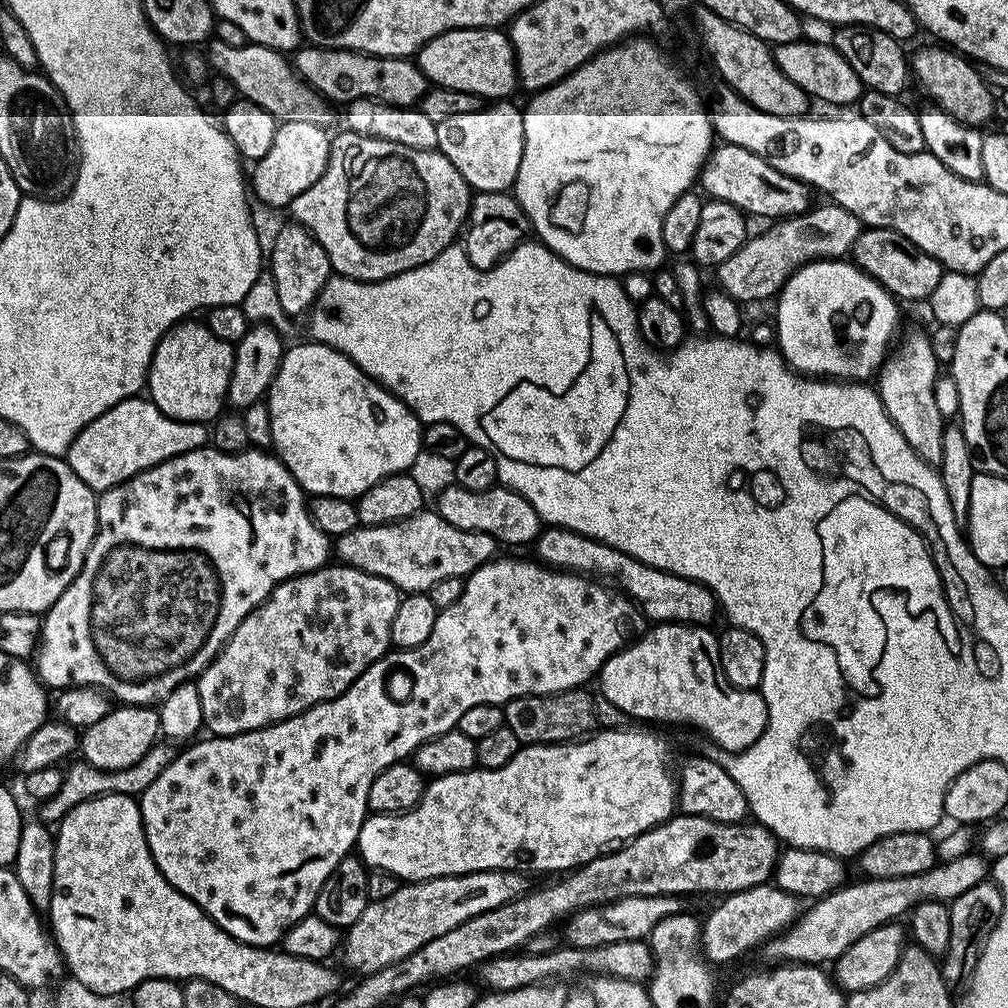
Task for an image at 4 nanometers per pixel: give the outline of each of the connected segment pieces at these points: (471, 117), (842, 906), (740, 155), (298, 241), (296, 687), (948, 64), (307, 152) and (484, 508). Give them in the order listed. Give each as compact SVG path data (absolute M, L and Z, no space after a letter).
M496 102L474 114L458 114L436 125L436 148L454 162L454 170L476 192L506 192L515 185L524 153L524 113L508 103L512 102Z
M971 850L960 858L937 863L935 868L913 876L882 878L881 880L861 879L861 884L845 883L844 887L820 897L808 909L797 915L796 921L784 929L779 936L773 936L763 945L772 962L791 962L794 964L827 965L835 962L858 938L870 934L879 924L891 924L901 919L900 915L911 913L923 900L942 900L951 902L958 894L966 894L978 886L989 875L990 864L979 851Z
M721 143L719 146L713 147L712 153L708 156L708 160L700 172L698 184L705 197L730 202L730 206L740 209L749 217L787 218L798 216L801 212L807 212L813 203L811 196L813 193L810 191L809 185L774 170L774 166L770 166L770 162L758 158L758 154L750 154L750 150L742 150L742 146L733 144Z
M287 222L276 232L276 241L272 244L272 269L270 275L276 283L278 302L282 310L290 318L296 318L303 314L311 313L316 307L316 299L320 291L326 286L326 282L333 276L332 263L322 250L322 246L311 232L305 230L301 224Z
M332 562L313 572L304 572L300 576L283 580L253 612L246 614L246 618L242 618L238 630L234 630L234 634L230 634L230 638L224 643L220 653L210 661L206 666L206 670L201 672L195 681L198 698L202 698L204 728L207 731L212 731L209 733L213 737L237 736L243 732L253 732L259 728L265 728L268 724L276 724L280 720L288 720L291 716L296 716L298 713L304 712L316 704L332 700L335 696L341 696L370 665L376 660L382 659L389 651L392 644L390 626L394 623L394 614L400 605L401 595L400 589L390 582L386 582L386 578L378 578L374 574L366 574L357 568L348 567L343 562Z
M936 46L940 48L920 48L916 53L911 53L910 56L910 72L916 80L920 83L920 88L929 96L931 103L937 108L941 108L946 114L950 114L962 124L969 124L971 126L984 126L984 123L992 116L992 111L997 111L998 104L994 99L993 89L990 87L987 79L978 71L980 71L973 61L969 60L967 56L960 55L959 52L947 47Z
M283 121L274 134L274 146L270 146L266 158L255 161L250 172L250 188L264 204L272 208L287 209L298 194L310 190L328 165L333 137L322 126L314 126L314 122Z
M451 486L442 490L434 500L435 511L439 512L450 526L458 526L462 530L485 532L494 537L501 545L528 544L531 545L542 531L542 521L539 514L516 492L503 486L490 490L475 492L459 486Z

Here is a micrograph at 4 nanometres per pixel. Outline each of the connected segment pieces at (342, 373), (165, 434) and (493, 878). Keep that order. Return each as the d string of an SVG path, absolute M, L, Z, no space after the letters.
M307 342L285 351L282 366L268 388L270 434L275 455L290 470L305 493L312 496L358 498L387 476L408 472L422 451L420 419L387 388L376 383L350 358L325 344Z
M133 398L118 402L118 406L87 424L74 438L66 459L78 479L99 494L178 454L203 448L209 440L210 432L204 424L175 420L162 414L151 400Z
M471 872L465 876L443 876L433 880L417 880L405 883L398 891L381 901L369 902L366 910L362 910L362 918L354 922L342 936L342 947L338 957L348 968L359 974L377 972L402 958L406 958L414 950L426 946L430 938L438 938L438 934L446 934L446 930L454 930L462 922L474 918L478 914L486 914L486 910L494 910L506 902L516 900L529 891L529 877L518 872Z

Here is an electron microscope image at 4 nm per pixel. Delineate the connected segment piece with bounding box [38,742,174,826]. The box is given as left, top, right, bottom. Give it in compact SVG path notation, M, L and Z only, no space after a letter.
M158 742L148 751L146 758L142 758L142 762L138 762L133 768L114 770L113 772L103 772L101 768L95 768L83 762L69 763L63 769L62 786L58 786L58 790L53 796L39 805L39 819L49 826L59 825L64 816L70 814L70 810L74 810L74 806L92 800L95 796L108 796L111 792L133 798L139 797L140 793L148 789L150 782L154 782L154 778L158 778L158 774L162 774L162 770L166 770L166 766L170 766L174 755L172 748L171 743Z

